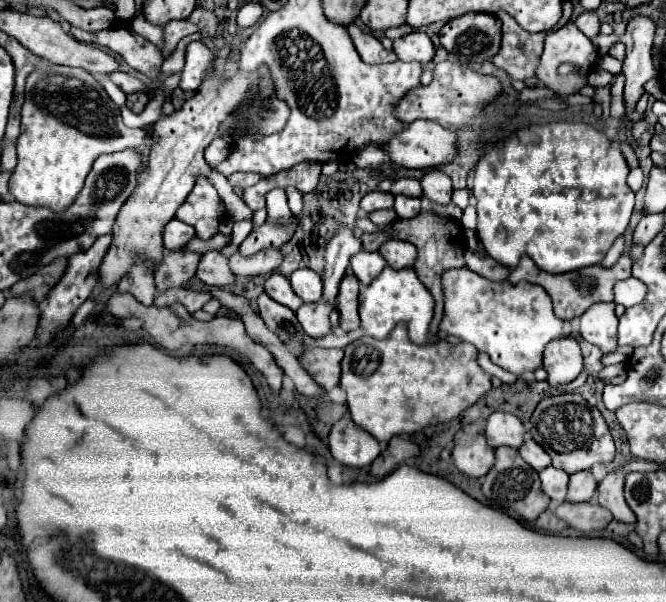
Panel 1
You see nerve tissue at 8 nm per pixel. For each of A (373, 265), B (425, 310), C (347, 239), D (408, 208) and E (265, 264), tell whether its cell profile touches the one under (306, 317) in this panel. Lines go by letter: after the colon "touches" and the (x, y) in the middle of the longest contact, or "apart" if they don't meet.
A: apart
B: touches (317, 337)
C: touches (327, 304)
D: apart
E: apart

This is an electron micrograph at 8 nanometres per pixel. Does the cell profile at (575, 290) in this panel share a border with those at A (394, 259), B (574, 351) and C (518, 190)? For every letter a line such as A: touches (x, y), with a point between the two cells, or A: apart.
A: apart
B: apart
C: touches (546, 270)

